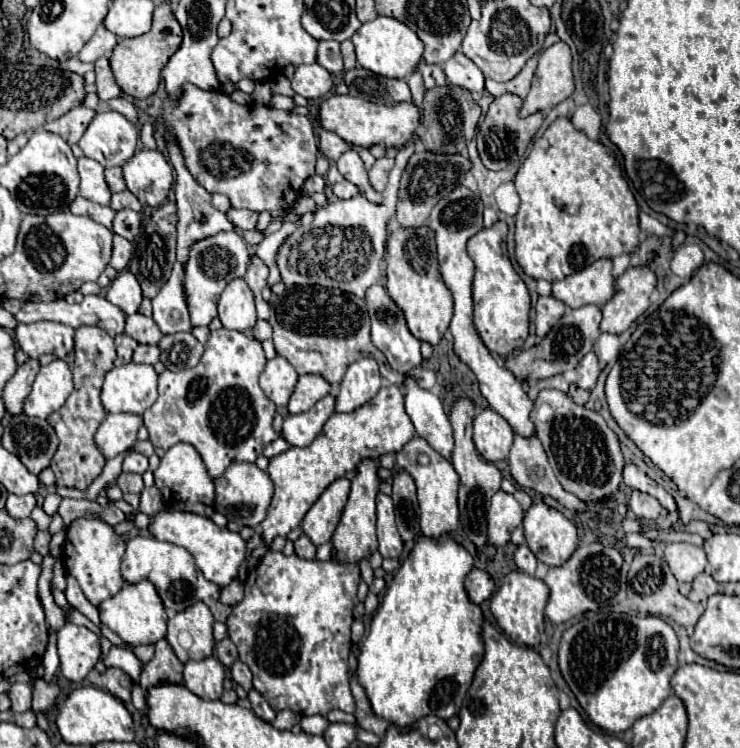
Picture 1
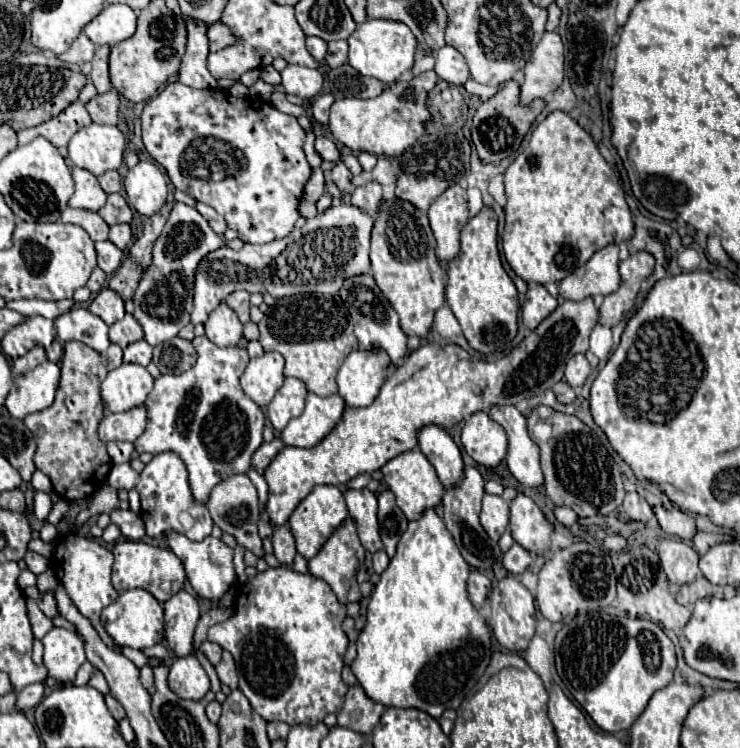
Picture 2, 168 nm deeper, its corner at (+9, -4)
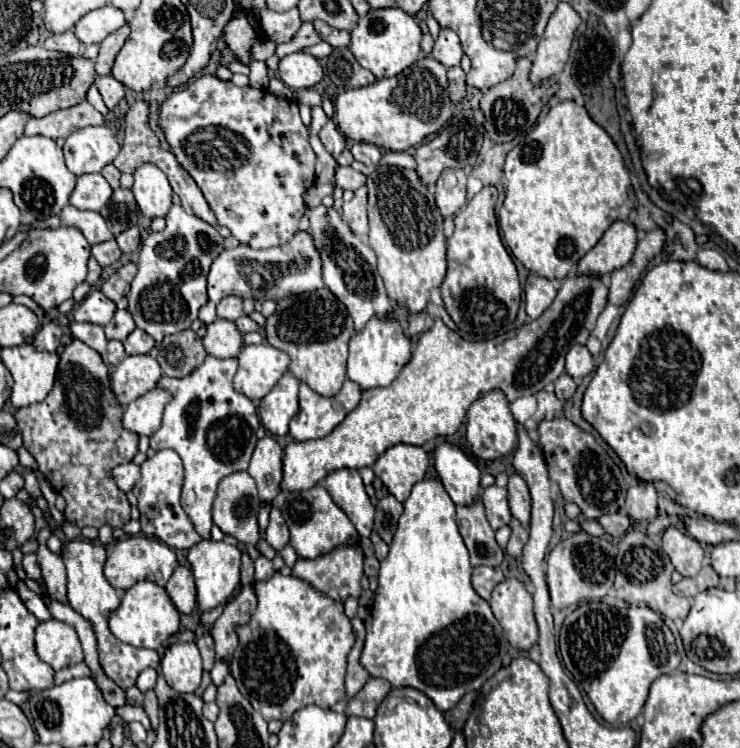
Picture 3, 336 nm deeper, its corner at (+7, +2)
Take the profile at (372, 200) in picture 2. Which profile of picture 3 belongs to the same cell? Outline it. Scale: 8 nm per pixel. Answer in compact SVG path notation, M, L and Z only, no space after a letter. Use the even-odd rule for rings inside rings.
M366 186L358 188L354 192L354 198L350 202L344 202L344 220L348 222L350 230L360 236L366 238L368 234L368 216L366 216L366 202L368 202L368 192Z

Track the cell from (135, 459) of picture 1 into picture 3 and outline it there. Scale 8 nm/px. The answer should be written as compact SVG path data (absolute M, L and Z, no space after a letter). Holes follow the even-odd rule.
M128 462L128 464L116 466L112 474L114 474L114 480L116 480L118 488L122 492L130 492L136 486L138 478L140 478L140 468L134 462Z

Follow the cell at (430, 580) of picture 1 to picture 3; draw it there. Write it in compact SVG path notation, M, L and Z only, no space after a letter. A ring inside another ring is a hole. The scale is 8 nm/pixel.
M424 478L420 482L416 482L412 486L412 492L410 496L404 500L404 512L400 516L400 522L398 522L398 528L394 532L394 540L390 544L390 552L388 556L380 562L380 574L378 574L378 590L374 592L374 604L372 604L372 610L370 610L370 616L366 618L366 628L368 628L368 640L364 644L364 650L362 650L362 666L376 678L386 678L394 688L402 688L402 686L412 686L420 692L424 692L434 704L438 710L450 710L458 704L458 700L466 694L466 692L474 692L474 690L480 690L482 684L498 672L498 668L502 666L502 660L500 660L500 638L502 638L502 628L498 624L498 620L494 618L492 614L492 608L486 600L482 600L472 584L470 584L470 574L472 574L472 566L470 566L470 556L468 556L468 550L464 546L464 540L460 538L460 532L458 532L458 524L456 524L456 506L452 502L452 498L448 498L448 492L444 490L444 486L440 486L440 480L438 478Z

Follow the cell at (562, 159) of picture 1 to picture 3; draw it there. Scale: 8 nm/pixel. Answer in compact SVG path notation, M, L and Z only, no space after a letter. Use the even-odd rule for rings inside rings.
M574 100L552 106L546 118L540 120L534 130L508 152L504 176L506 198L498 212L498 224L504 240L526 270L532 270L548 280L566 278L572 266L596 246L614 220L628 220L636 204L630 174L620 150L608 132L590 118L586 108L578 106Z

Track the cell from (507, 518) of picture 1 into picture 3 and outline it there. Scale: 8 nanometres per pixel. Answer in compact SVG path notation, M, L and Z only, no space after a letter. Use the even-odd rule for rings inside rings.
M496 484L488 486L482 490L480 500L484 504L486 518L494 530L506 526L512 520L512 514L508 508L508 498L506 498L506 488L500 488Z

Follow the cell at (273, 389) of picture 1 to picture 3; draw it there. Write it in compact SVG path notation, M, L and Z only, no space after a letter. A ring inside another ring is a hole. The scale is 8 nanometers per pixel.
M266 342L256 346L242 346L232 386L252 402L260 402L288 372L288 362L288 354L268 346Z

